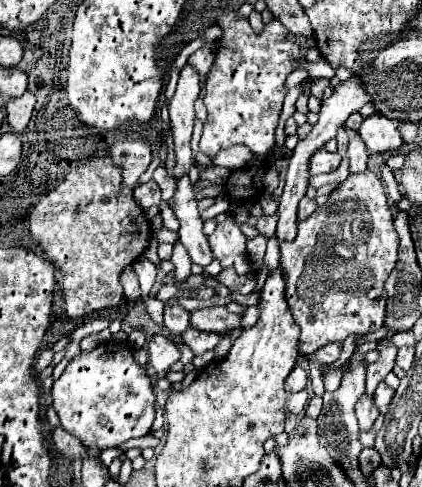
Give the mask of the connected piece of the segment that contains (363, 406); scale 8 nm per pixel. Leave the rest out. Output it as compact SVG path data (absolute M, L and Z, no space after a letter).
M362 395L356 403L356 417L358 417L358 425L360 425L360 431L370 431L372 425L374 425L374 419L378 417L378 409L374 407L374 401L372 401L372 395Z

